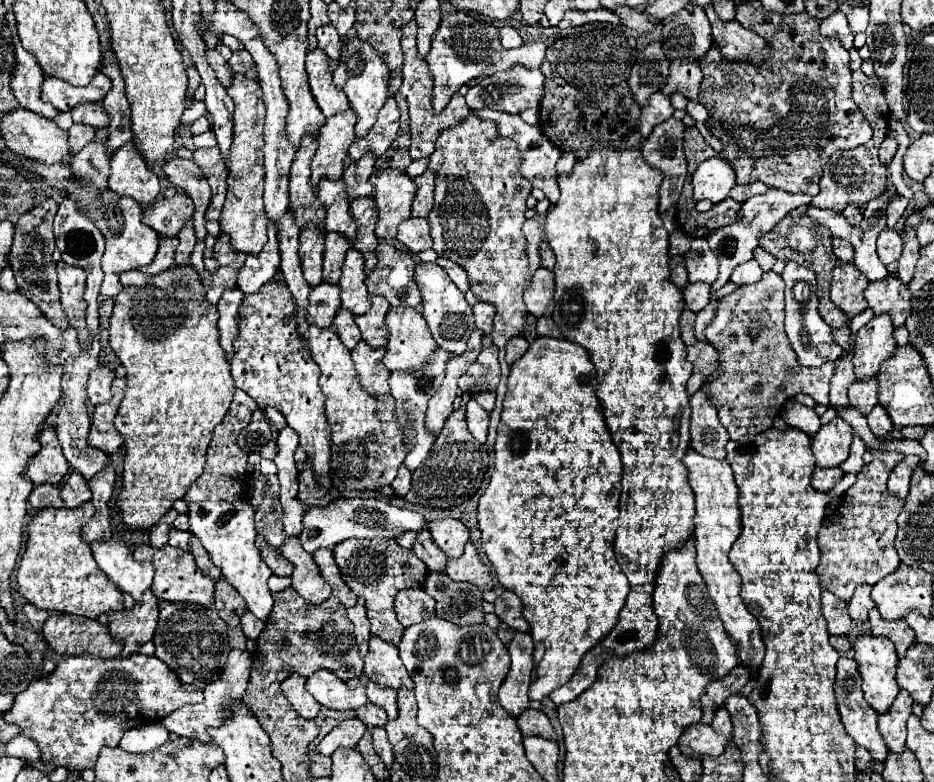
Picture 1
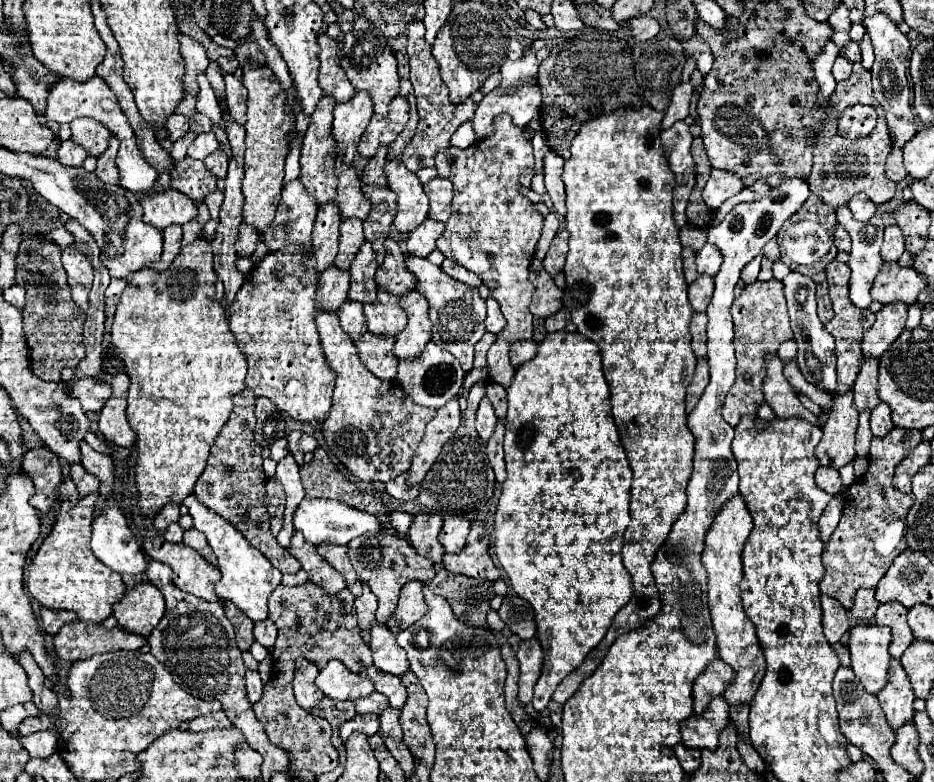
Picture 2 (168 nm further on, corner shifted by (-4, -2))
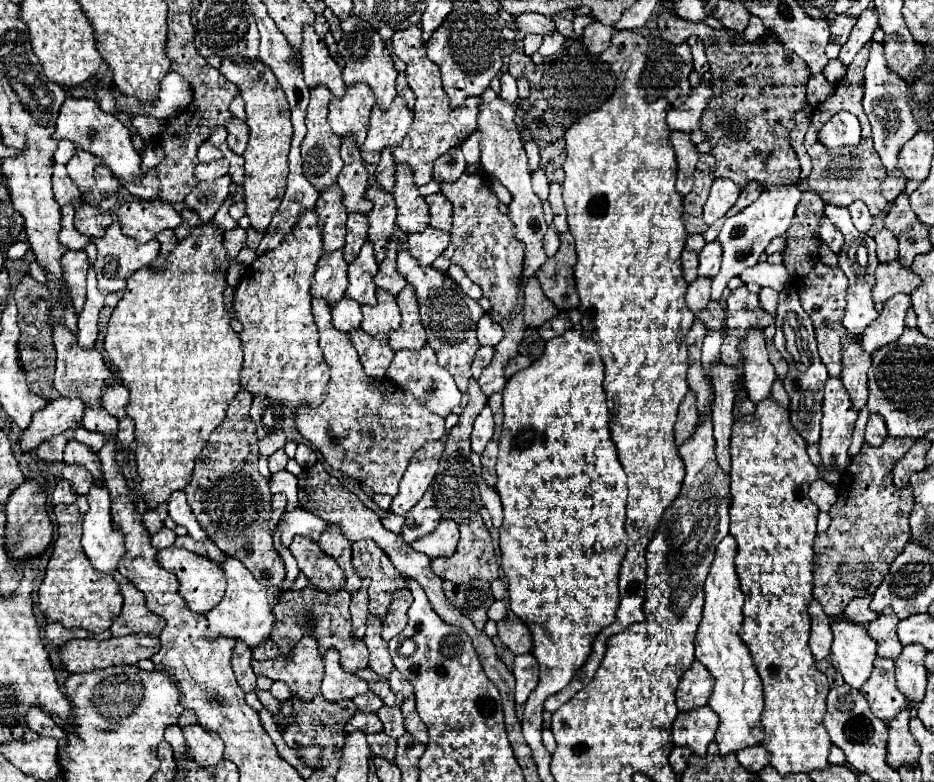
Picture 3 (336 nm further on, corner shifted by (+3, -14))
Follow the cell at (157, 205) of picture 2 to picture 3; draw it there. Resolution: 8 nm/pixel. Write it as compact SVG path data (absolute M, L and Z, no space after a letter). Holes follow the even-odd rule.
M135 200L127 202L117 212L121 232L139 242L149 242L165 228L177 228L181 224L179 212L161 200Z

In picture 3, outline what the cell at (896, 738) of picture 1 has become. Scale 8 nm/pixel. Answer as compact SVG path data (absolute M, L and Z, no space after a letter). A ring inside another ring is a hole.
M875 658L869 680L861 686L861 694L869 702L873 714L883 722L889 722L905 704L907 698L895 686L895 664L893 660Z

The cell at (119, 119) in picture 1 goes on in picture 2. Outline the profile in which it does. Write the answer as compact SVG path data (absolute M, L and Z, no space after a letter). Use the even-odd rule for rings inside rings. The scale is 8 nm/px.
M110 136L110 144L108 144L108 152L104 152L104 156L98 156L98 166L96 166L96 176L100 176L100 180L110 182L110 184L120 184L118 182L118 170L114 164L118 152L118 144L116 144L116 136Z

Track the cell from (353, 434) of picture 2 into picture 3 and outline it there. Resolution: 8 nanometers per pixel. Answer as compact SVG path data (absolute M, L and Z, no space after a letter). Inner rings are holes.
M313 298L313 316L319 328L319 346L331 370L329 388L321 406L301 406L295 412L295 426L303 438L317 448L331 468L365 482L377 494L397 496L399 480L413 458L413 454L431 440L441 440L445 432L445 418L427 412L427 408L391 380L377 380L363 372L357 350L349 334L339 332L331 324L331 306Z

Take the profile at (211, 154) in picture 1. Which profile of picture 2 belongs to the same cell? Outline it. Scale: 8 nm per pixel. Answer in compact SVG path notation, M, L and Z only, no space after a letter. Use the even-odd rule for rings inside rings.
M216 150L204 158L204 164L216 178L222 180L226 176L226 168L228 168L228 154L224 150Z

